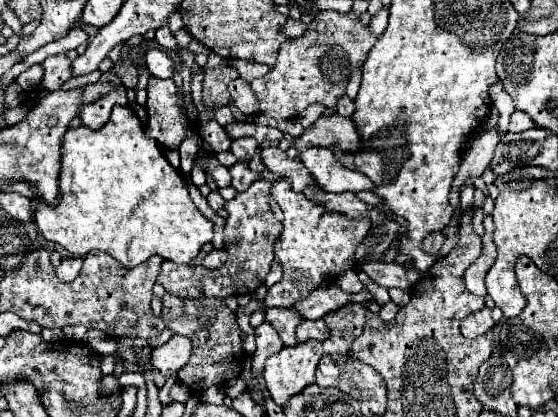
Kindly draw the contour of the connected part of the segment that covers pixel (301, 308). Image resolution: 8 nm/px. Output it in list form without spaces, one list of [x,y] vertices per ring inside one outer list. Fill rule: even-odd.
[[[325,284],[315,288],[307,298],[297,300],[291,310],[297,312],[303,320],[319,320],[327,312],[341,308],[347,302],[359,302],[365,304],[367,300],[373,300],[373,296],[363,288],[359,294],[347,294],[335,284]]]

